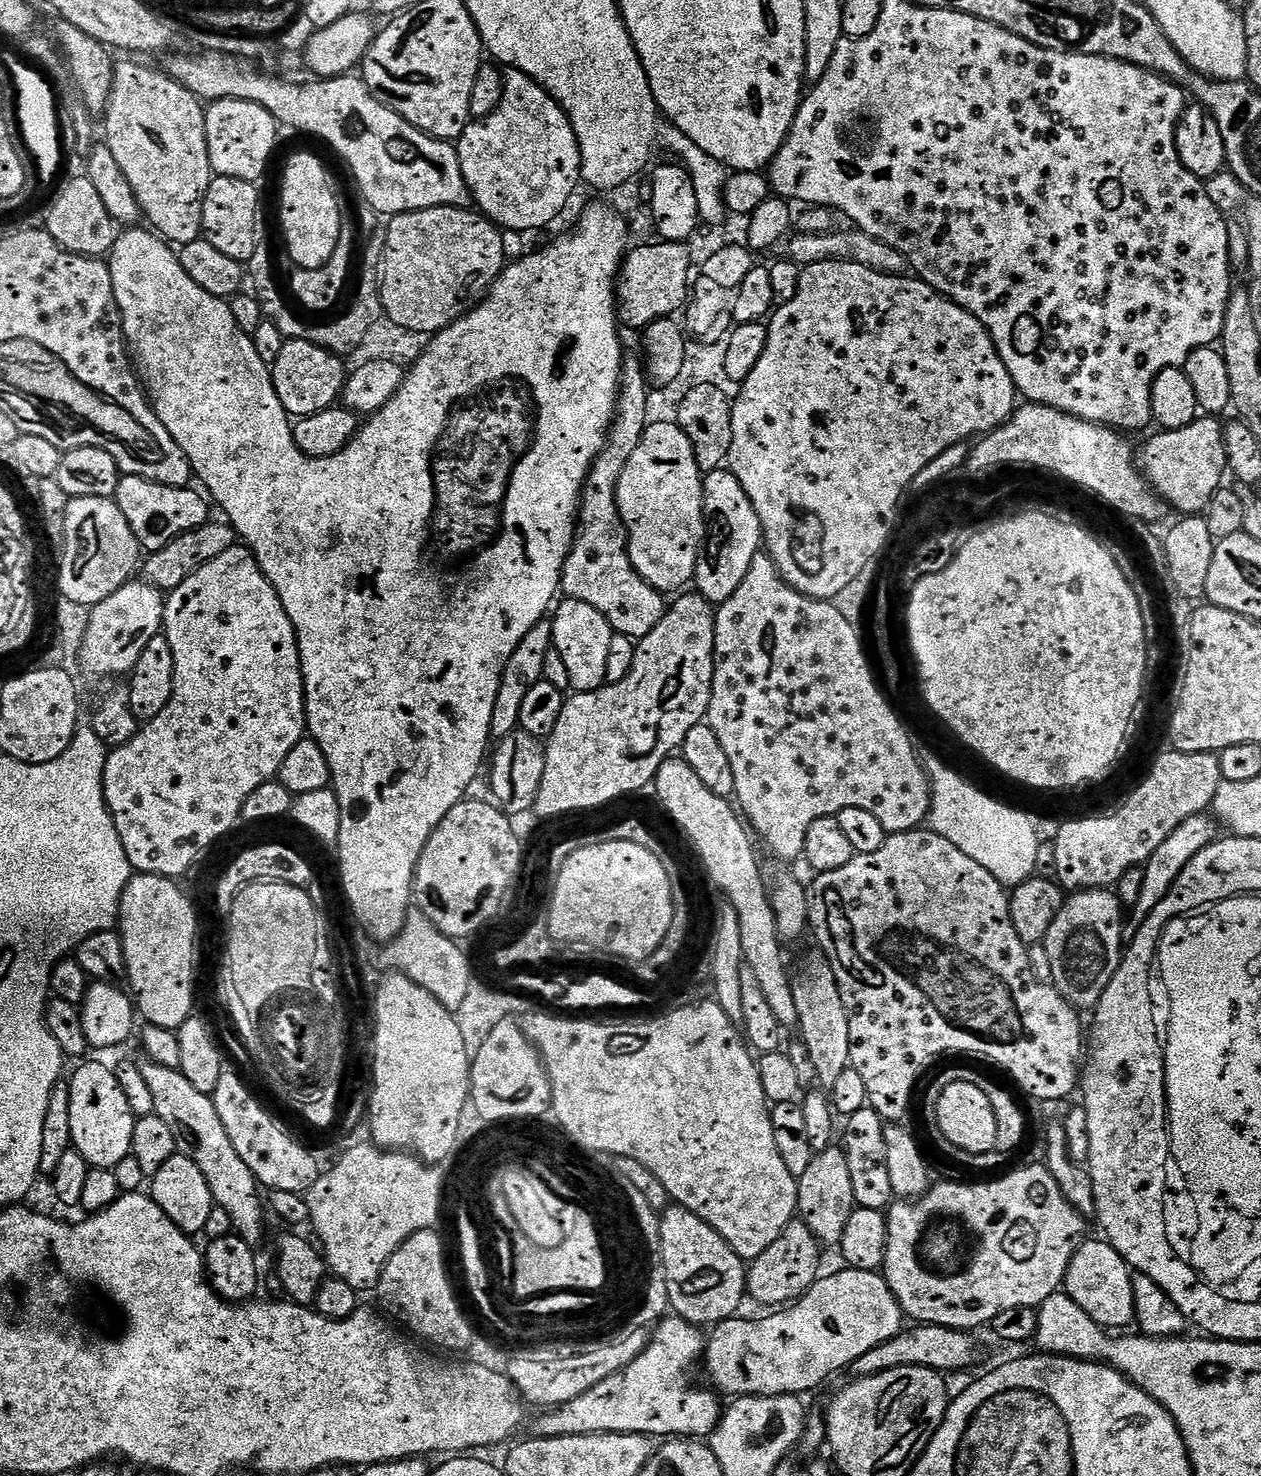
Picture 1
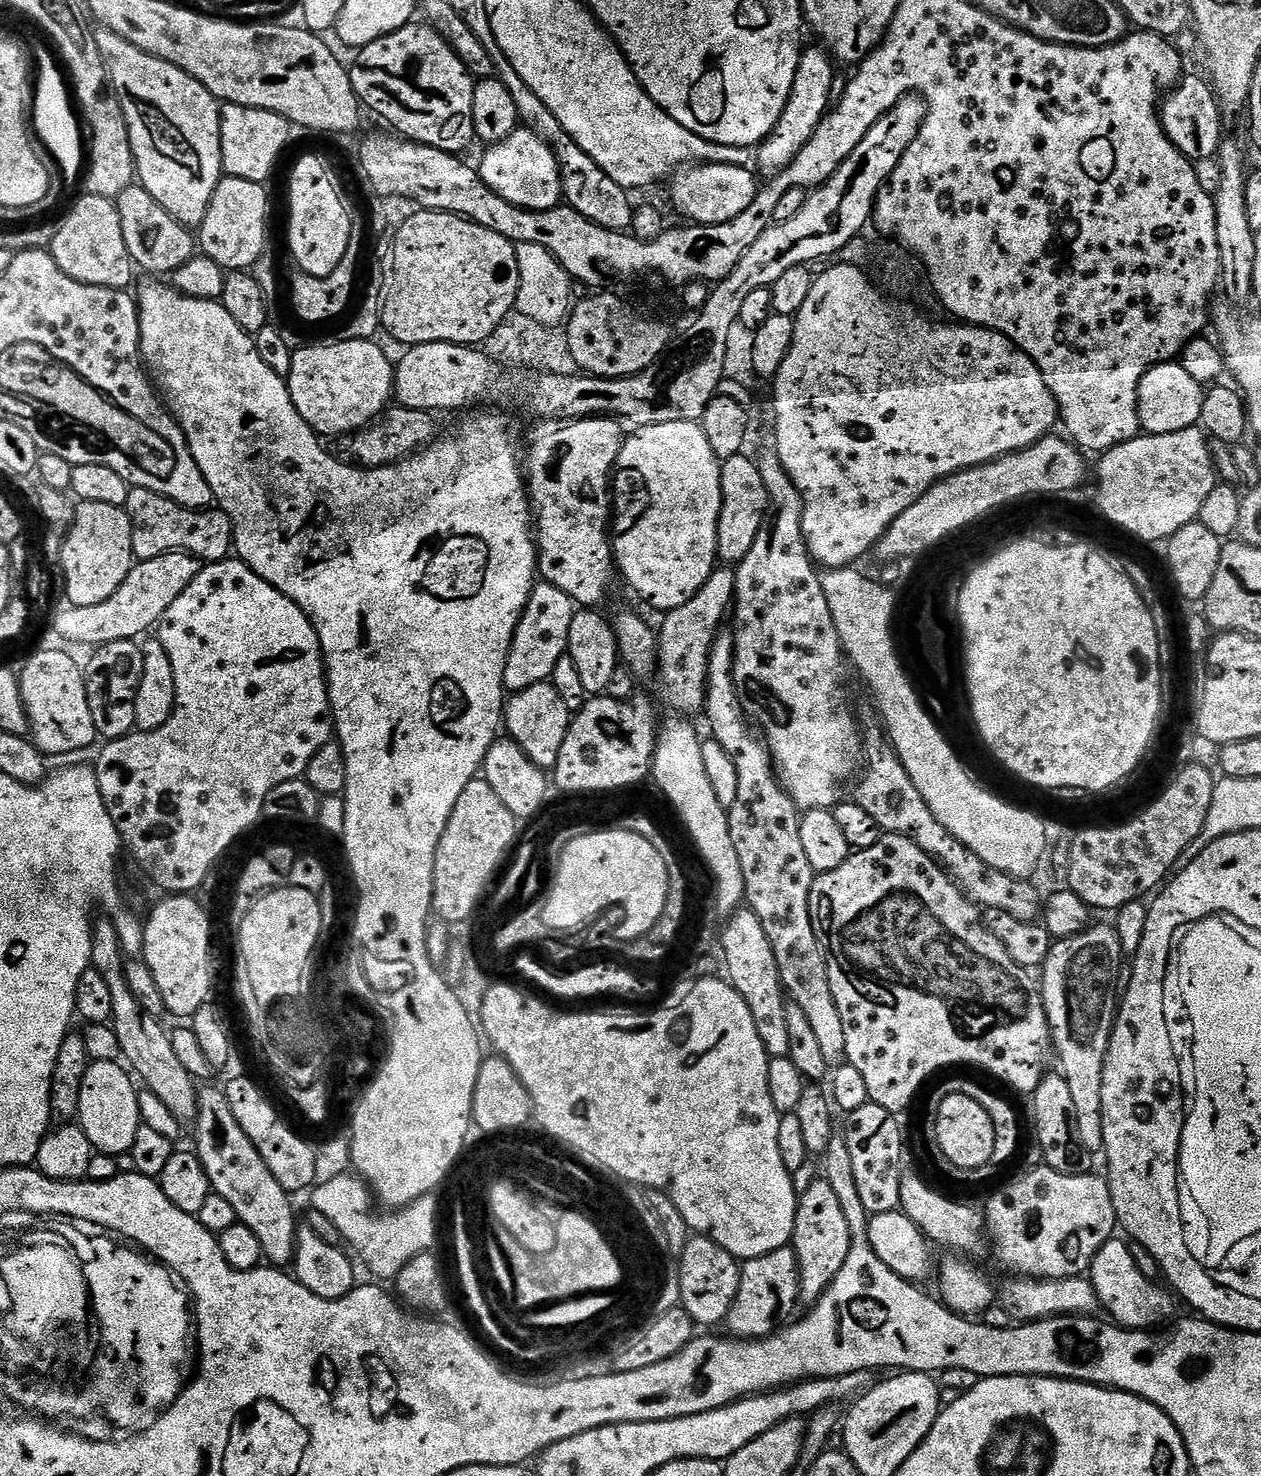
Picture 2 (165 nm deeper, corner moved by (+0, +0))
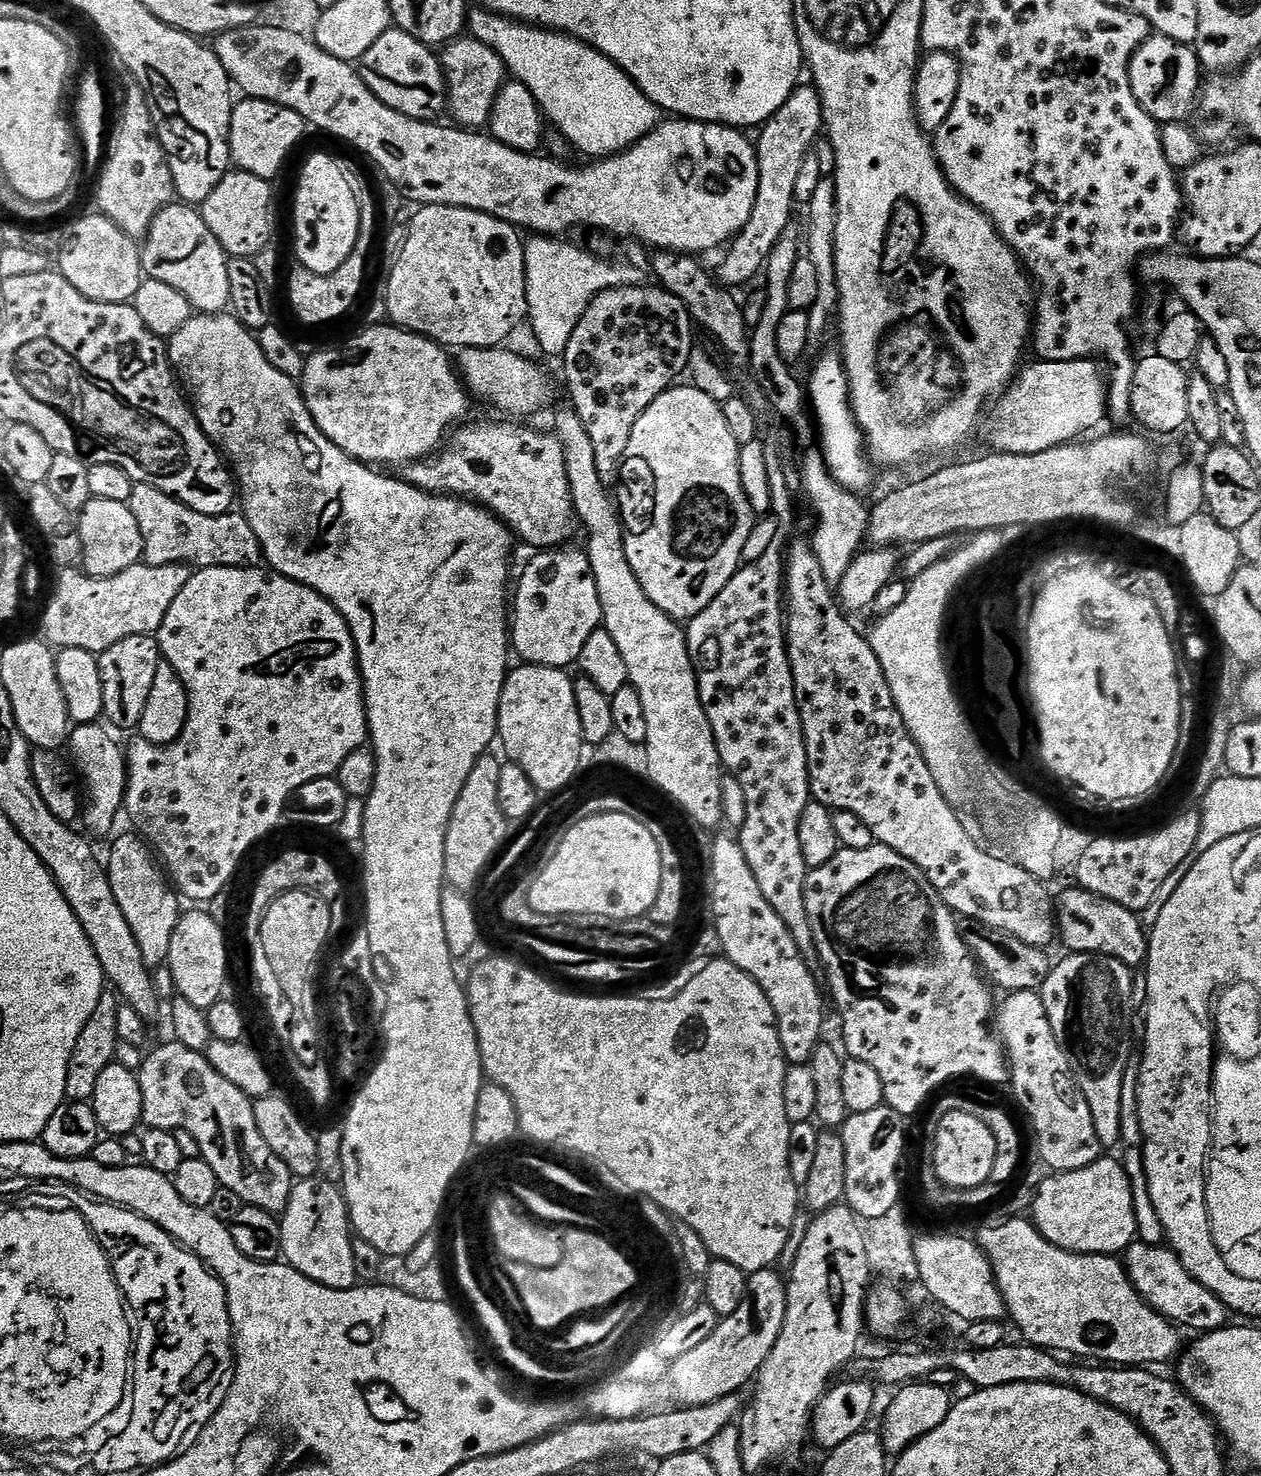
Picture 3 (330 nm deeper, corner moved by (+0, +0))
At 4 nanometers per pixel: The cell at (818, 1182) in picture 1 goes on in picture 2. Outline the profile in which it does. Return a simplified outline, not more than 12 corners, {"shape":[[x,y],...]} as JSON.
{"shape":[[830,1182],[798,1197],[790,1241],[800,1300],[832,1285],[850,1226]]}

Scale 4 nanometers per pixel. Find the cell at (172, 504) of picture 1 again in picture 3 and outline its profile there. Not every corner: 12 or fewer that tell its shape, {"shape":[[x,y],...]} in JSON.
{"shape":[[149,484],[128,509],[143,563],[254,568],[258,536],[236,510],[198,514]]}

